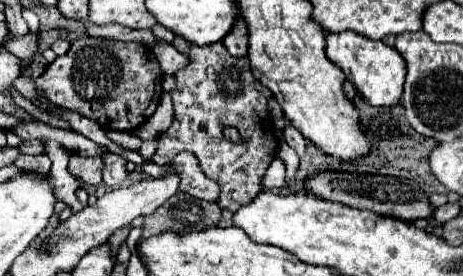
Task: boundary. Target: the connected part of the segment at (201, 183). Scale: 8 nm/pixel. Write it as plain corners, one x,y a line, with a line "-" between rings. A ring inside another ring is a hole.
190,152
178,154
174,158
172,166
174,166
174,174
180,176
180,190
182,192
186,192
194,198
206,200
206,202
218,200
220,186
214,180
210,180
206,174
202,174
198,162
194,160
194,154
190,154

